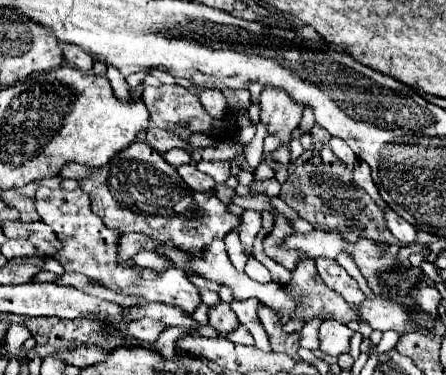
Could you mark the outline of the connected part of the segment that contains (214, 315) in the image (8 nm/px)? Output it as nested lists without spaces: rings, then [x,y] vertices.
[[[219,300],[215,306],[209,306],[209,324],[221,332],[221,336],[227,336],[233,328],[237,328],[239,320],[231,306],[223,300]]]

